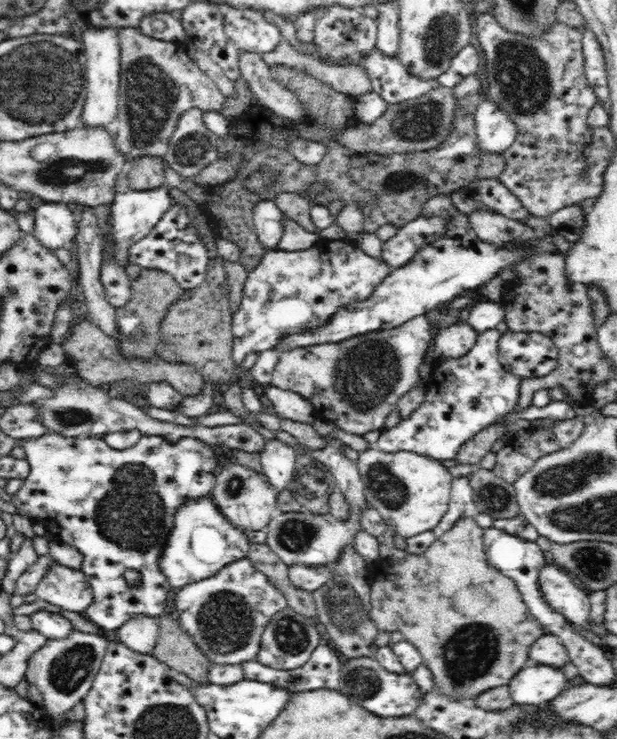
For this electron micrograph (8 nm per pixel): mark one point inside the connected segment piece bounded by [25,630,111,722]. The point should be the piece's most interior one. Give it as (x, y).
(63, 670)

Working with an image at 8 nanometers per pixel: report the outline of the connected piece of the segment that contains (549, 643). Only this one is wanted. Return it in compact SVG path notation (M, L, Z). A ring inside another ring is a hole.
M542 634L530 648L529 663L562 668L570 663L570 658L556 635Z

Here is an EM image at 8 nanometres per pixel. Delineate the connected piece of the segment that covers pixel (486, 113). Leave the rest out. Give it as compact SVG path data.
M479 100L475 110L475 134L481 154L502 153L512 146L517 135L512 119L488 100Z

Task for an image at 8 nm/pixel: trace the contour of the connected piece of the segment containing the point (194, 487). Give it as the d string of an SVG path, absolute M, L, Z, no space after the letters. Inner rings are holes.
M47 433L38 438L29 438L28 440L20 439L16 443L26 451L26 460L30 465L28 476L21 479L22 486L20 490L12 495L17 514L20 514L20 516L38 518L40 521L50 526L52 534L56 539L59 539L64 544L69 544L77 548L82 553L83 562L80 570L86 575L93 594L92 604L85 608L83 613L84 617L96 624L96 626L102 629L106 634L114 632L117 628L124 625L125 622L128 622L128 620L138 615L157 618L164 611L164 608L166 608L166 602L168 602L170 592L174 592L171 588L170 580L167 579L166 573L164 573L162 567L160 567L160 560L162 560L162 554L164 554L168 536L170 536L170 532L172 532L174 515L176 509L180 508L186 499L195 499L210 495L212 486L216 482L216 473L219 467L222 466L221 458L214 456L214 446L202 442L202 440L196 437L182 437L177 440L171 440L163 436L156 436L155 434L152 436L143 435L135 446L127 450L115 450L114 448L110 448L103 438L78 437L66 439L62 435ZM128 570L137 572L137 574L139 574L139 581L130 583L128 578L124 575Z

